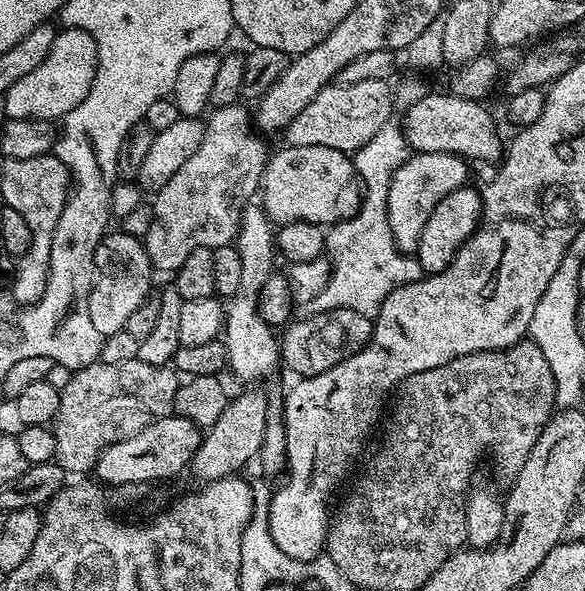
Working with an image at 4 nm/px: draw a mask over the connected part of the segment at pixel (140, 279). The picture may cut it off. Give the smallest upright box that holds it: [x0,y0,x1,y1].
[89,232,155,336]

